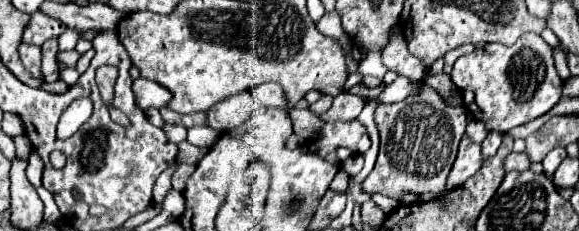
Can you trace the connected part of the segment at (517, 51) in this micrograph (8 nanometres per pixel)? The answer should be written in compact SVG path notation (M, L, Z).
M533 32L523 34L513 46L485 44L457 58L451 80L461 90L463 106L467 106L473 120L483 122L489 132L499 134L543 116L559 102L563 92L563 82L553 62L553 50Z

